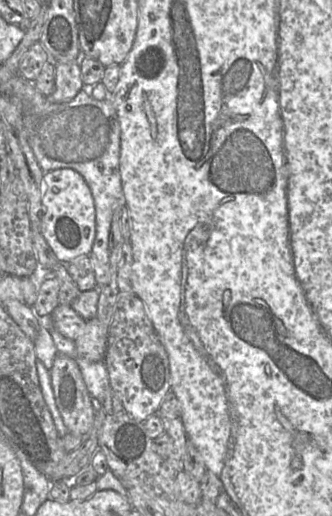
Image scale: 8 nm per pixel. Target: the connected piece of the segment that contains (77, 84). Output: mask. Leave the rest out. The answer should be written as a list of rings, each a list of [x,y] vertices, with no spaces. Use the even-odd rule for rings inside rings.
[[[78,62],[55,63],[55,89],[47,99],[53,103],[68,102],[83,86]]]

